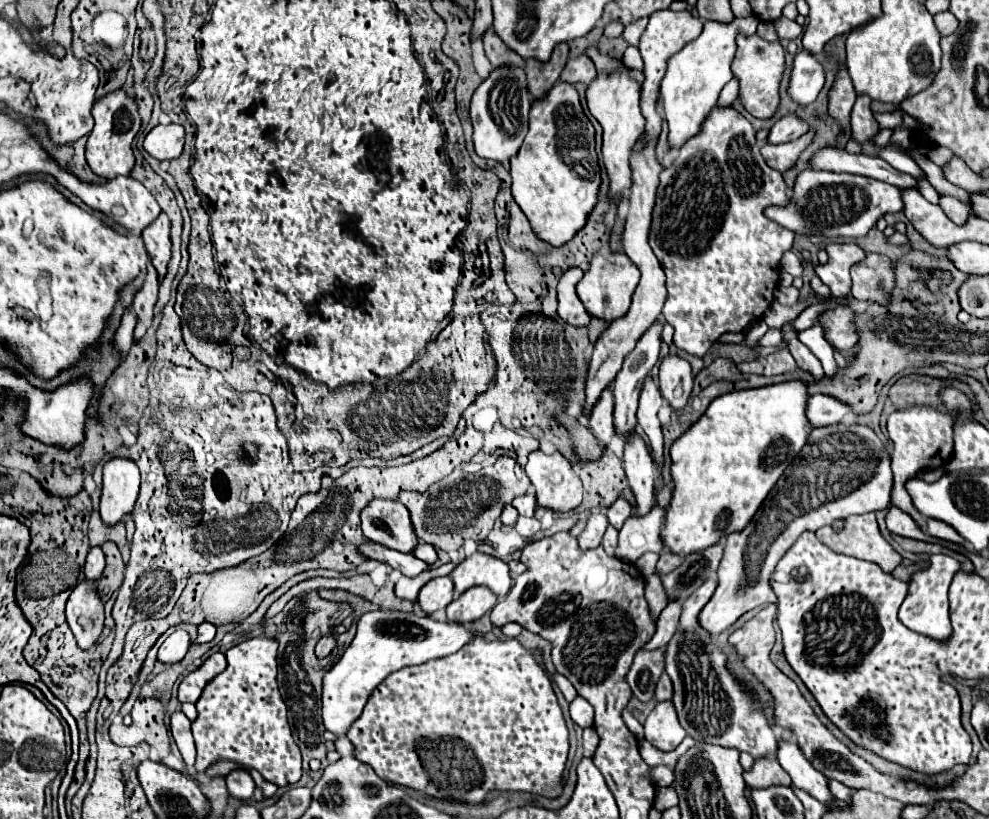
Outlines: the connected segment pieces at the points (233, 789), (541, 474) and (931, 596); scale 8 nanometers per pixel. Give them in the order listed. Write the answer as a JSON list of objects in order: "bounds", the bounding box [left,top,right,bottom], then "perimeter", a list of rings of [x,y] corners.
[{"bounds":[226,769,256,799],"perimeter":[[[234,769],[230,771],[230,775],[226,777],[226,787],[230,795],[240,799],[240,795],[244,795],[242,787],[256,787],[254,780],[248,771],[244,769]]]},{"bounds":[526,451,582,511],"perimeter":[[[532,451],[526,463],[526,475],[530,477],[532,485],[536,487],[536,501],[542,507],[554,509],[554,511],[570,511],[582,503],[582,481],[574,473],[572,463],[560,453],[546,455],[544,451]]]},{"bounds":[900,555,962,639],"perimeter":[[[932,555],[930,567],[920,569],[908,581],[908,595],[900,607],[900,621],[918,633],[924,633],[934,639],[948,639],[950,637],[950,619],[948,619],[948,587],[952,577],[962,569],[962,563],[950,555]]]}]

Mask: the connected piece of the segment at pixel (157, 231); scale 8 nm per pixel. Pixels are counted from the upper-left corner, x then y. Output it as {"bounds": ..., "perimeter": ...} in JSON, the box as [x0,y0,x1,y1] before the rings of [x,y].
{"bounds":[142,213,172,279],"perimeter":[[[160,213],[160,217],[142,233],[142,239],[146,243],[148,255],[152,257],[152,265],[160,273],[160,279],[166,275],[166,265],[172,257],[172,241],[170,241],[170,217],[166,213]]]}

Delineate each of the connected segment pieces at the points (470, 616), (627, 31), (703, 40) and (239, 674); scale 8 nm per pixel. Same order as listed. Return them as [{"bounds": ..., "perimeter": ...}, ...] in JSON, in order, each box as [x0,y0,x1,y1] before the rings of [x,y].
[{"bounds":[446,587,496,623],"perimeter":[[[484,587],[468,589],[446,607],[448,621],[454,621],[454,623],[476,621],[482,615],[490,613],[494,605],[496,605],[496,595],[490,589],[484,589]]]},{"bounds":[622,17,648,47],"perimeter":[[[644,17],[642,21],[636,21],[636,23],[632,23],[632,25],[626,25],[626,27],[624,27],[624,35],[622,35],[622,37],[628,41],[628,45],[638,47],[640,37],[642,37],[642,33],[644,33],[644,29],[646,29],[646,23],[648,23],[648,19]]]},{"bounds":[660,17,758,149],"perimeter":[[[734,17],[730,23],[720,21],[706,21],[704,31],[700,37],[684,45],[670,61],[668,71],[660,85],[660,95],[666,109],[666,121],[668,121],[668,141],[674,149],[684,145],[692,135],[700,131],[700,125],[704,123],[704,117],[710,113],[712,103],[718,101],[718,95],[722,87],[734,77],[732,73],[732,59],[736,55],[736,37],[742,35],[754,35],[756,33],[758,19],[756,17]]]},{"bounds":[192,637,302,787],"perimeter":[[[254,637],[226,651],[226,669],[210,679],[196,701],[198,717],[192,723],[196,737],[196,773],[204,773],[218,761],[232,761],[256,769],[278,787],[296,783],[302,773],[300,749],[288,725],[288,709],[276,683],[276,639]]]}]

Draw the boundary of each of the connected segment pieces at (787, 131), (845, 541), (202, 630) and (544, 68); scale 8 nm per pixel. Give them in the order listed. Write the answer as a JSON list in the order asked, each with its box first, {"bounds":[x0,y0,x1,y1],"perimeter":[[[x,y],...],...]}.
[{"bounds":[767,115,808,145],"perimeter":[[[786,115],[772,125],[767,142],[772,145],[782,145],[802,137],[806,131],[808,131],[808,125],[802,119],[798,119],[796,115]]]},{"bounds":[816,512,896,553],"perimeter":[[[874,512],[852,515],[846,519],[844,531],[834,533],[832,527],[820,527],[816,537],[836,553],[896,553],[880,535]]]},{"bounds":[198,623,216,643],"perimeter":[[[200,623],[198,625],[198,643],[210,643],[216,635],[216,627],[212,623]]]},{"bounds":[526,43,568,97],"perimeter":[[[560,43],[554,47],[552,57],[548,61],[528,59],[526,61],[526,75],[528,75],[528,91],[534,97],[542,97],[560,77],[566,61],[568,61],[568,45]]]}]

